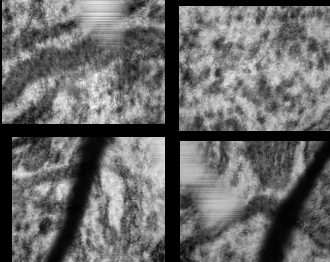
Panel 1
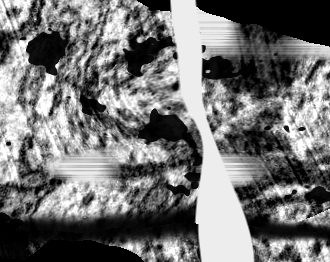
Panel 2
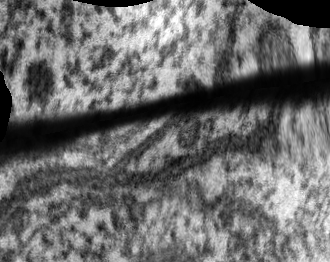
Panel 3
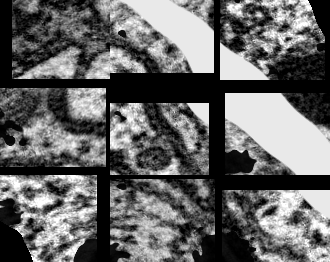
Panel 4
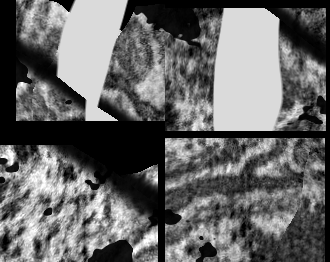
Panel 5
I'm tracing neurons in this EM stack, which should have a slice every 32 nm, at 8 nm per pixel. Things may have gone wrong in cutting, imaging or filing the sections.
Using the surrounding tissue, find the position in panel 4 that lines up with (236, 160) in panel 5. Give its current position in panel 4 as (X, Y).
(201, 220)

